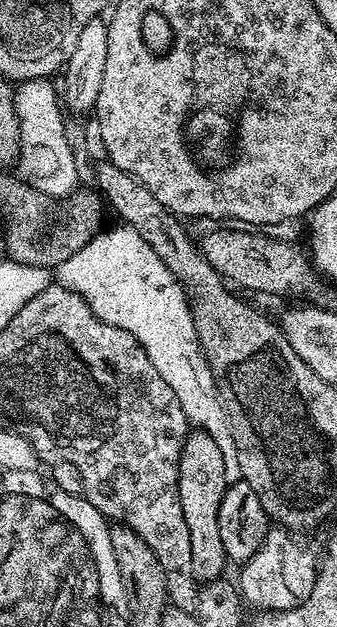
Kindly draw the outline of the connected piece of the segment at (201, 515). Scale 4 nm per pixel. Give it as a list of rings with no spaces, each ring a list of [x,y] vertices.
[[[190,429],[185,436],[185,447],[181,450],[179,468],[179,504],[183,508],[183,520],[187,520],[187,532],[191,532],[191,572],[195,572],[198,583],[216,582],[227,567],[223,540],[219,536],[219,504],[225,495],[225,465],[219,444],[205,430]]]

